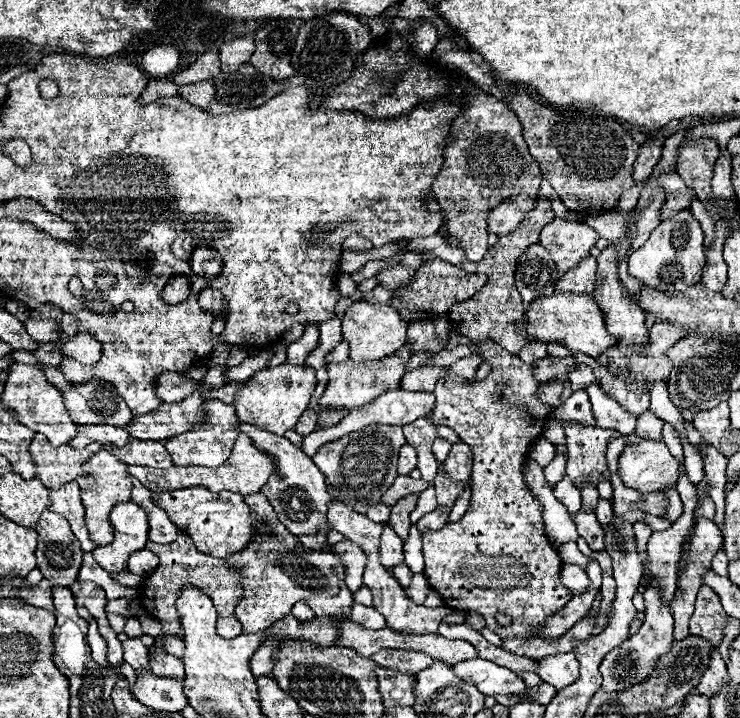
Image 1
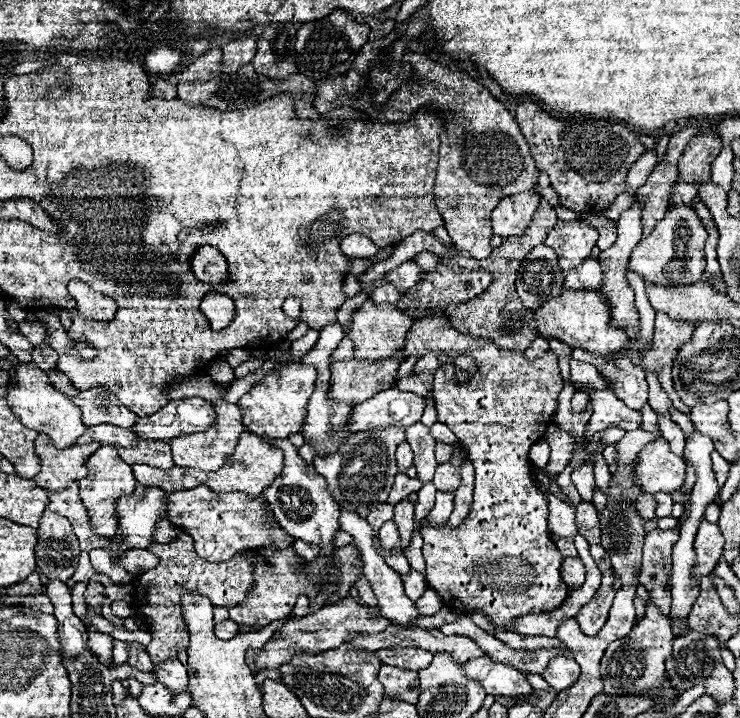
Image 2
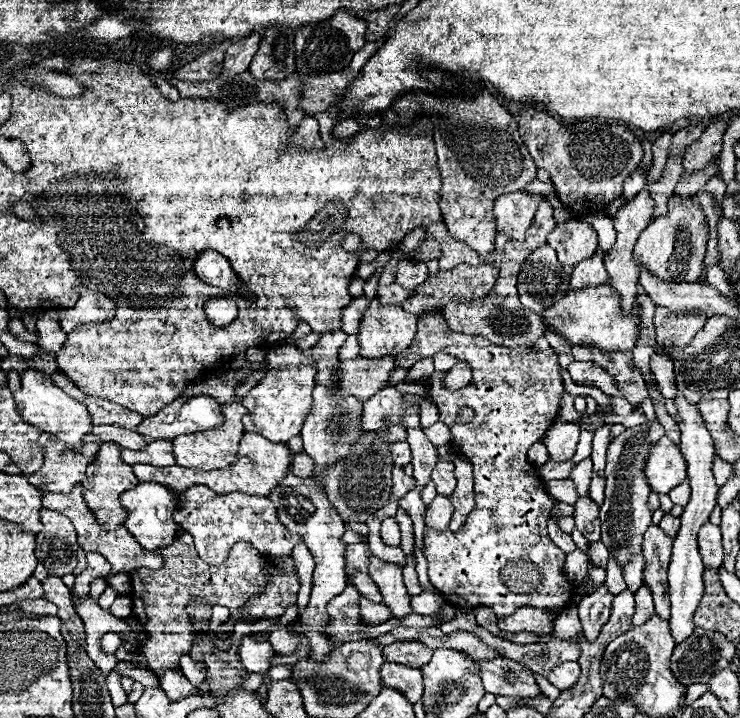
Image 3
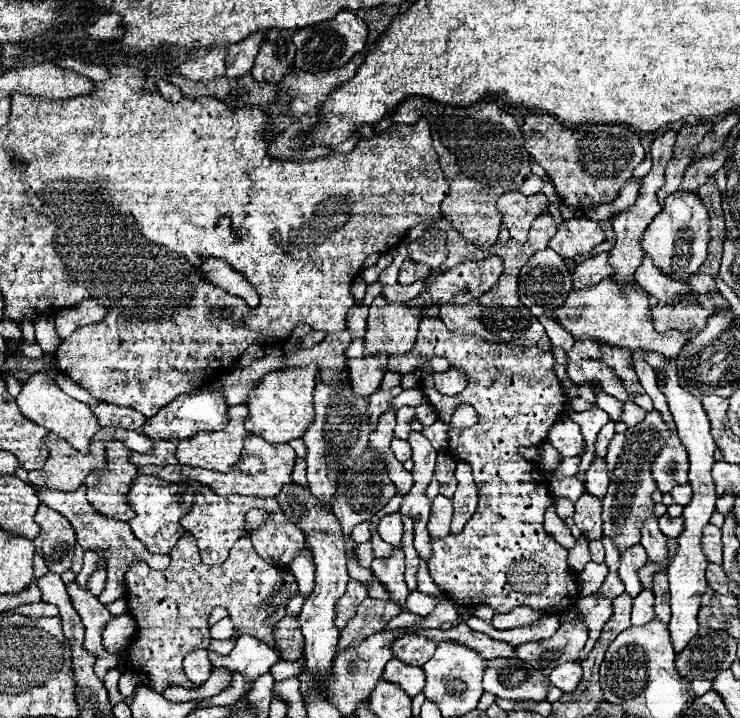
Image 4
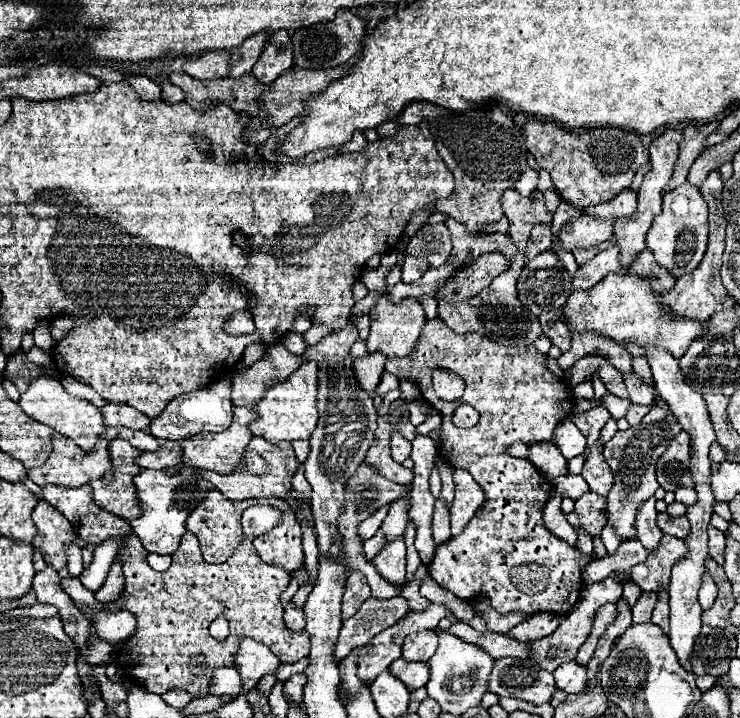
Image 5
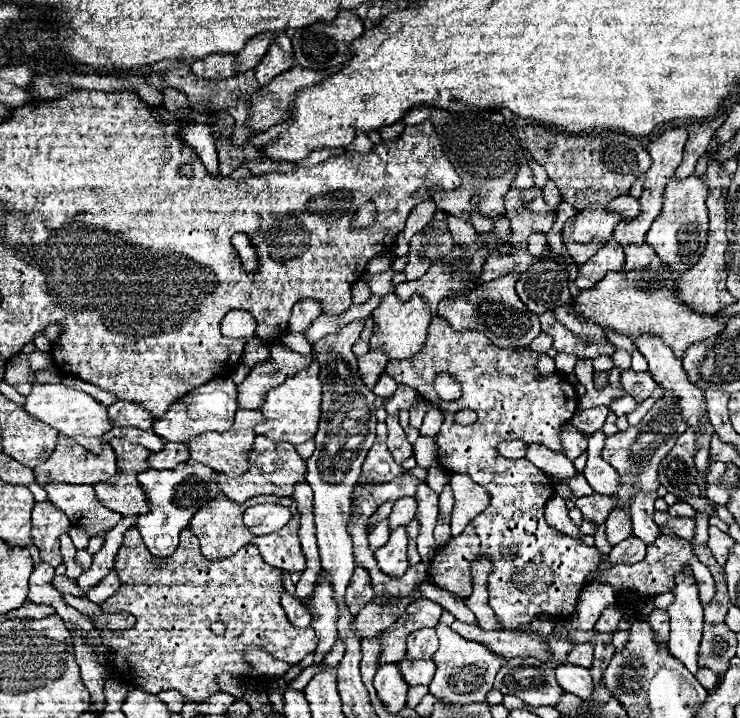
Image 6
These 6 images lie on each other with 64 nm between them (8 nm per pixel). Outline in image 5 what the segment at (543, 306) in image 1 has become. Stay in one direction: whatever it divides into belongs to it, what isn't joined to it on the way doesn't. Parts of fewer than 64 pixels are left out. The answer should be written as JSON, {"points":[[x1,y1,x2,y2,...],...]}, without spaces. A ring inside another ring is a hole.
{"points":[[608,274,594,288,574,290,568,296,566,306,562,308,562,316,580,334,594,330,596,334,602,334,604,338,610,338,614,342,636,344,642,348,662,348,676,358,686,352,692,340,704,334,704,326,700,322,666,314,660,296,650,290,648,280,638,278,634,274]]}

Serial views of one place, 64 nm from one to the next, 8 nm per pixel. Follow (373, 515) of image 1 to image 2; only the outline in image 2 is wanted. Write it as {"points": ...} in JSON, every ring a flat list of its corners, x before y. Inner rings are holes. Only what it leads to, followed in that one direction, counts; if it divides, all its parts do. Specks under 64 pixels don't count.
{"points":[[382,504,382,506,378,506,376,510,372,510,370,514,368,514,368,522,372,524,372,528,380,528,384,522,388,522,388,520,392,520,392,516,394,516,394,506,390,506,390,504]]}

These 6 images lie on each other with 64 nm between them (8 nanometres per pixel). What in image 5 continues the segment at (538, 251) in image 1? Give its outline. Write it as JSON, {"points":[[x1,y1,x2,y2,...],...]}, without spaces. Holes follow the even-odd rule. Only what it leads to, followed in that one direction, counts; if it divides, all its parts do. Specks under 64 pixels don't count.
{"points":[[546,250,532,258,518,278,518,298,536,316,560,310,572,294,572,276,556,256]]}

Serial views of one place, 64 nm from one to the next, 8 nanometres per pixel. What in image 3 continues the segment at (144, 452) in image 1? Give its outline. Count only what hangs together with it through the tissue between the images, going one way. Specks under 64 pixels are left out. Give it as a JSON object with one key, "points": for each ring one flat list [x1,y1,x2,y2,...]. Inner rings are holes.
{"points":[[154,440,148,444,148,448,142,448,140,452,132,452,128,448,120,448,122,460,126,464,150,464,156,468,166,468,174,466,174,454,172,454,172,444,166,440]]}

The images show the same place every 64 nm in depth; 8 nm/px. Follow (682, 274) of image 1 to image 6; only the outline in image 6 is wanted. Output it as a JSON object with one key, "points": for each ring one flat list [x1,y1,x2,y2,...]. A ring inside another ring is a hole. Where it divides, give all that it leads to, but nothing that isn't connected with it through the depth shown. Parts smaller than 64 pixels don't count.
{"points":[[688,176,686,180,670,180,664,192,664,208,654,220,646,234,646,242,656,250,662,264,676,272,690,270,702,256,706,248,708,234,708,208,706,208,708,188,702,178]]}

